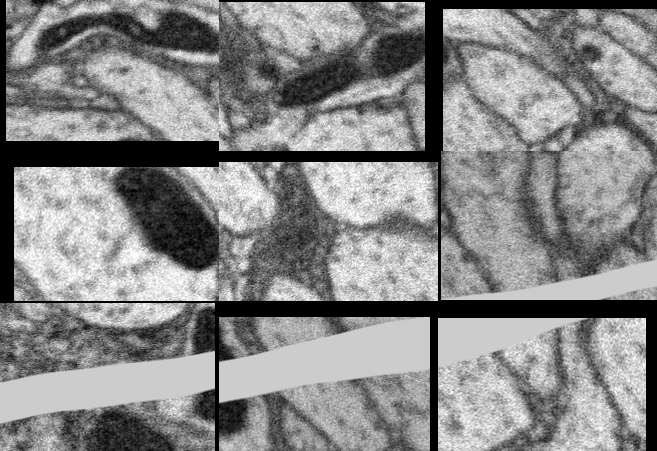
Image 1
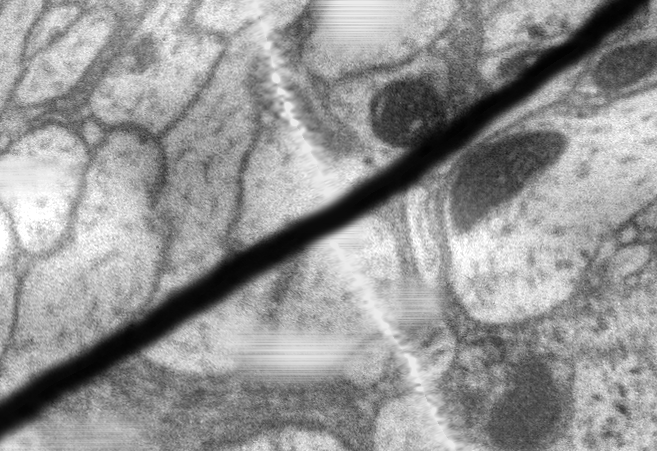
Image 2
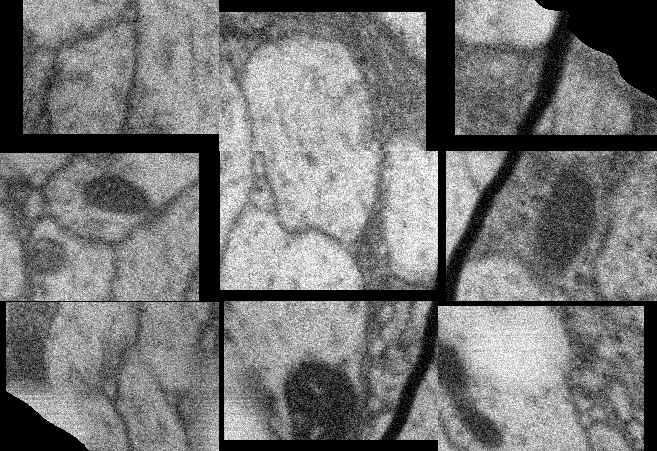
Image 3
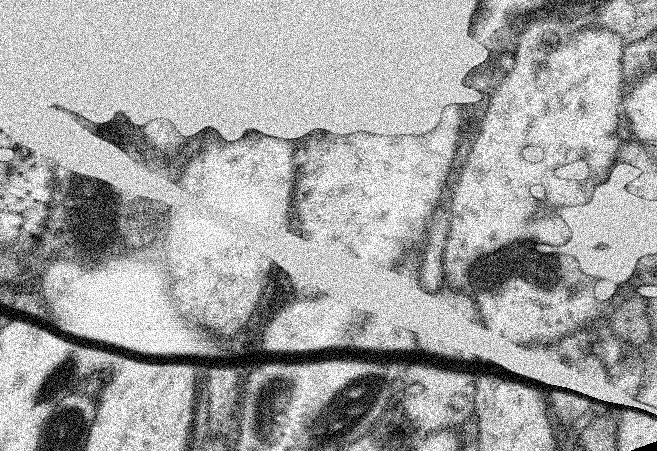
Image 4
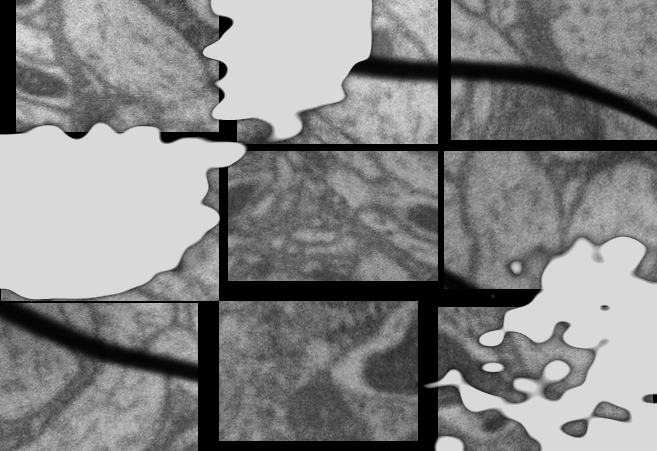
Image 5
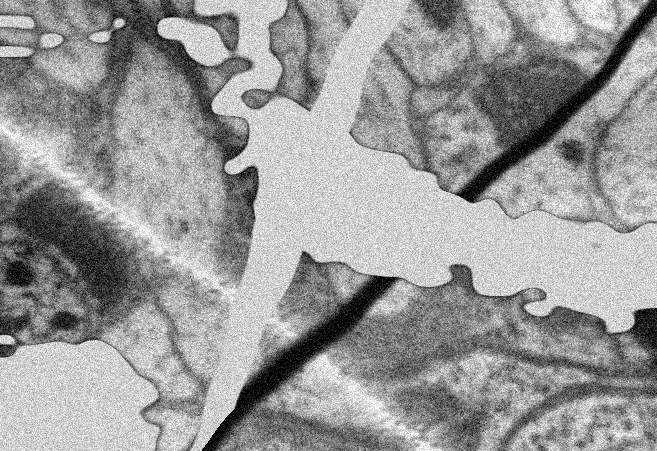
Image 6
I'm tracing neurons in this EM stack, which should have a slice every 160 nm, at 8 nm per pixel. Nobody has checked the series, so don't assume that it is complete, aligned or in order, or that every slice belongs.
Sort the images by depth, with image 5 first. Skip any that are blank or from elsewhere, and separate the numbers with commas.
5, 1, 2, 3, 4, 6

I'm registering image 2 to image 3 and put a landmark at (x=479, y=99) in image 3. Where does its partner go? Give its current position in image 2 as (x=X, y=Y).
(x=349, y=372)

